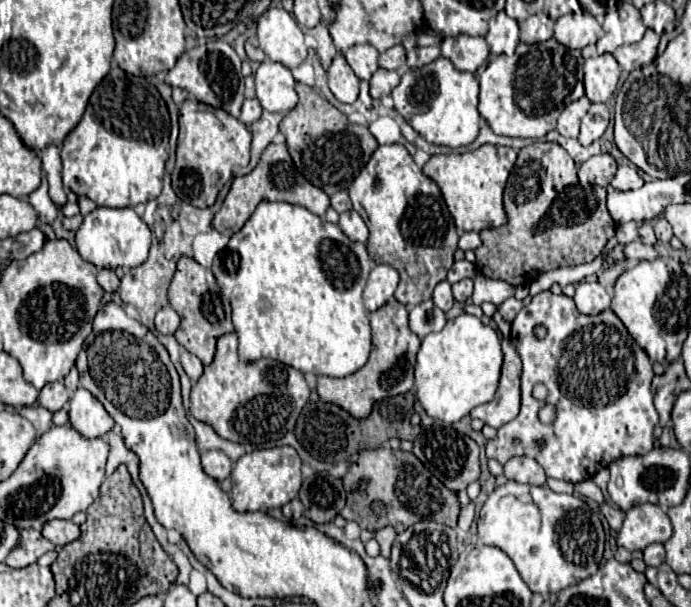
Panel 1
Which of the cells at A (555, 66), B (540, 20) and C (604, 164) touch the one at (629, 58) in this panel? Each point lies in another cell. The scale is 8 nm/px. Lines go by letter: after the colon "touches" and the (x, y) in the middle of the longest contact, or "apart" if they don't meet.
A: apart
B: apart
C: apart

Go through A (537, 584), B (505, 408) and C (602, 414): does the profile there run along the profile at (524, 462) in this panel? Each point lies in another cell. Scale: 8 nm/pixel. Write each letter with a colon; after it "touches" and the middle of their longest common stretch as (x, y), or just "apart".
A: touches (526, 483)
B: apart
C: touches (533, 459)

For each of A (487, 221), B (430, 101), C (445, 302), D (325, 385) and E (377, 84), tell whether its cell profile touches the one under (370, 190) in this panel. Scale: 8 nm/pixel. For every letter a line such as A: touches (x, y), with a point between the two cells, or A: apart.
A: touches (443, 199)
B: apart
C: touches (435, 287)
D: touches (400, 302)
E: apart

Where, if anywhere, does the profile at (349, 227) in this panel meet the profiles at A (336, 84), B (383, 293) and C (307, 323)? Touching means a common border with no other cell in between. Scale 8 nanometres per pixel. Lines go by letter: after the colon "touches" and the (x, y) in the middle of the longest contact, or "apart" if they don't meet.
A: apart
B: apart
C: touches (347, 235)

